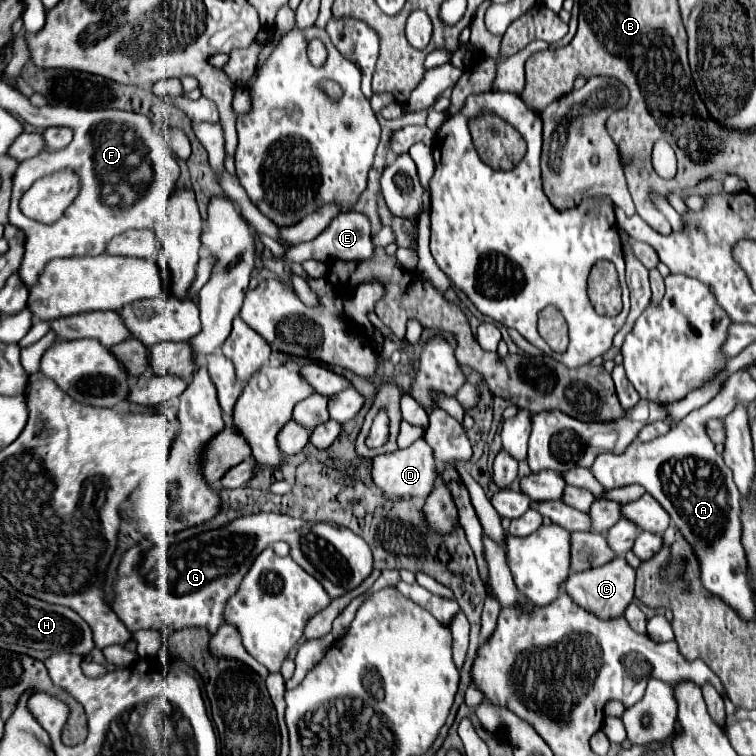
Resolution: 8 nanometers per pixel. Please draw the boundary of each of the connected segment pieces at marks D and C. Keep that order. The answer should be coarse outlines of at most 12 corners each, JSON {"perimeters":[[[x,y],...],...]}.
{"perimeters":[[[423,439],[373,457],[385,497],[425,499],[437,483]],[[625,557],[571,573],[565,593],[601,619],[633,601],[635,569]]]}

